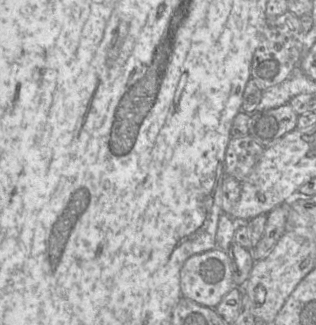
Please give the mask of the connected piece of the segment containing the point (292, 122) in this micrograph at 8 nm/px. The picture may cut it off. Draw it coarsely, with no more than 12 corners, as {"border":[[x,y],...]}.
{"border":[[289,104],[255,111],[249,135],[264,148],[297,128]]}

